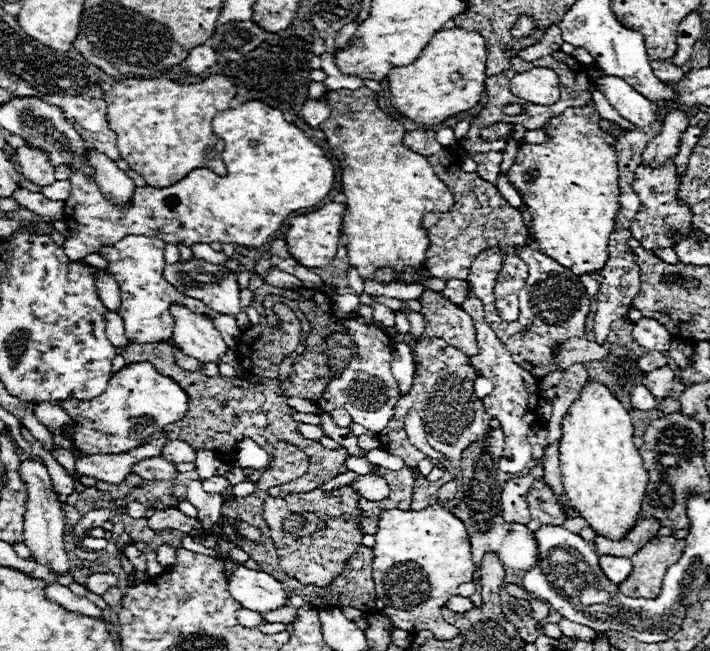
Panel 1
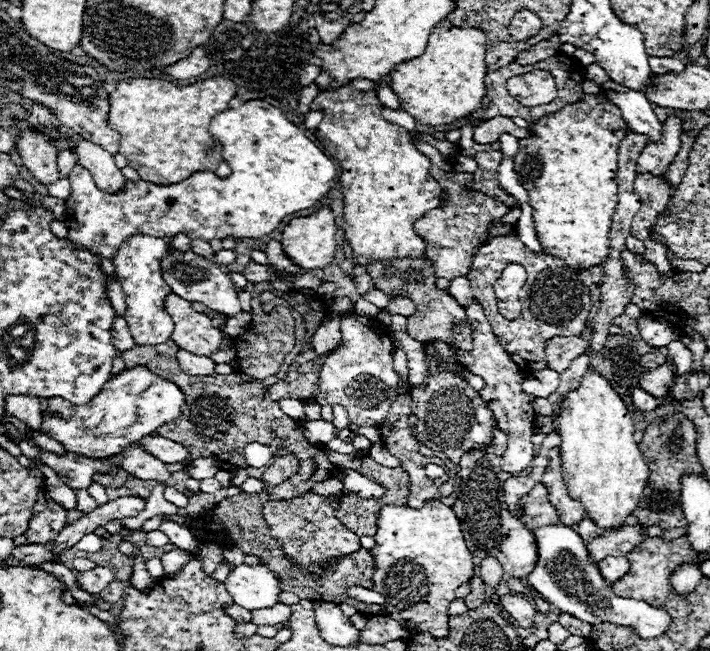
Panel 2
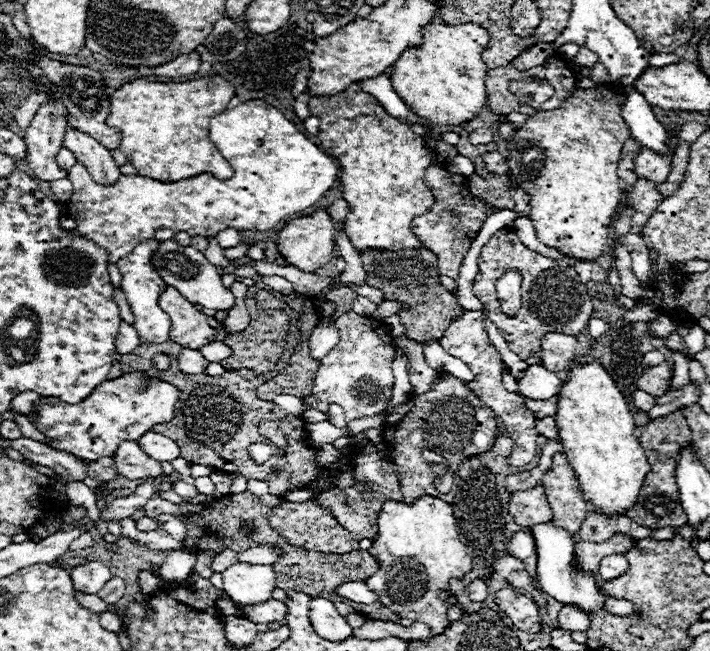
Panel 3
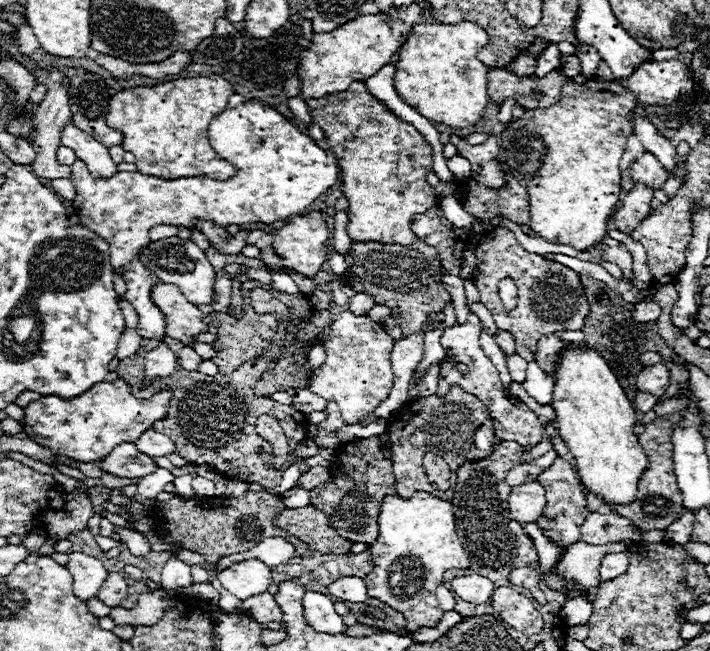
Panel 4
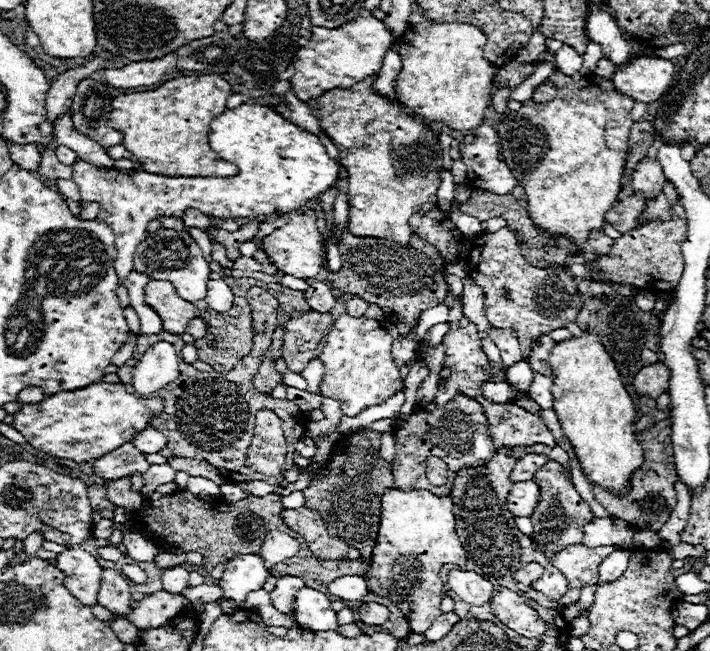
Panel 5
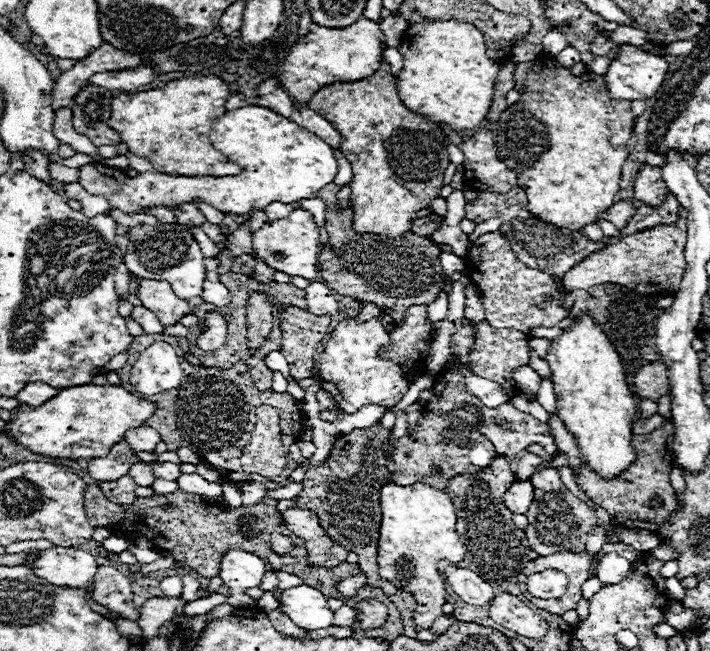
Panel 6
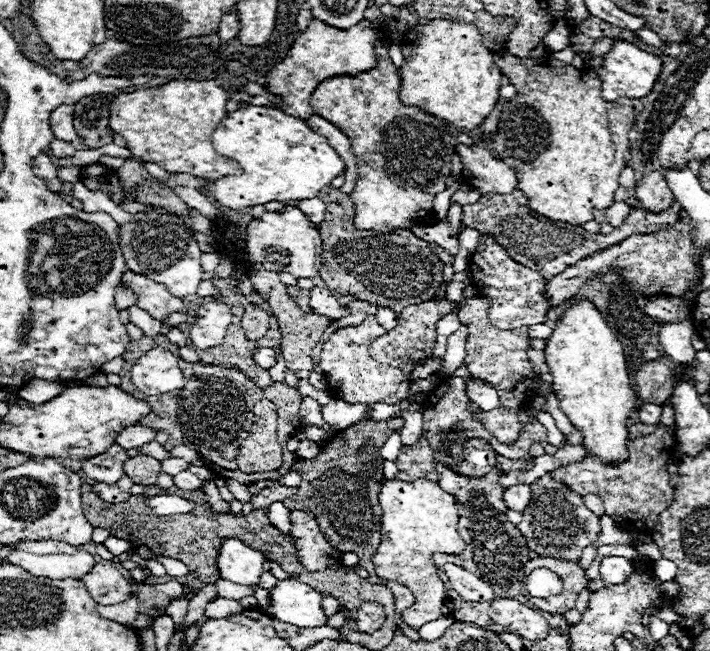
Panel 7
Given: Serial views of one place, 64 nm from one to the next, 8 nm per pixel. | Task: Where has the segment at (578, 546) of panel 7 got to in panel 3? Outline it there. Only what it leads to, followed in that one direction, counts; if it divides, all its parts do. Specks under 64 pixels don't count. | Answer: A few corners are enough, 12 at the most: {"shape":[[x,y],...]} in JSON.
{"shape":[[564,454],[540,478],[554,514],[548,524],[576,536],[588,516]]}

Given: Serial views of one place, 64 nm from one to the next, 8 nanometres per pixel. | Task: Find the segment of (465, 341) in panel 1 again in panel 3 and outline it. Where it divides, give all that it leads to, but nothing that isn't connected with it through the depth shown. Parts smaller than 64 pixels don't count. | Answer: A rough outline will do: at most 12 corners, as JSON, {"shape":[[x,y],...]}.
{"shape":[[422,248],[362,252],[366,284],[404,302],[404,336],[442,338],[458,316]]}

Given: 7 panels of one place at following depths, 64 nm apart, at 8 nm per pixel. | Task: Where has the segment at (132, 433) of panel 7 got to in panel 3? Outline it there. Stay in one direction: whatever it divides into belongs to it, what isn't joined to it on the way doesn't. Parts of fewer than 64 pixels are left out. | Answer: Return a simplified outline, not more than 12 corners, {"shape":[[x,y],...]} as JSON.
{"shape":[[148,430],[138,444],[150,458],[172,462],[180,448],[170,438]]}

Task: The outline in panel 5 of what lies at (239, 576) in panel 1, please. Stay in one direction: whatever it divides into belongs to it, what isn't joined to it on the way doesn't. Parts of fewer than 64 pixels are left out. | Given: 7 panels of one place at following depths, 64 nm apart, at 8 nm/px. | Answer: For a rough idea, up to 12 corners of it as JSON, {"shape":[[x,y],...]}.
{"shape":[[254,554],[232,556],[220,586],[242,607],[270,572]]}

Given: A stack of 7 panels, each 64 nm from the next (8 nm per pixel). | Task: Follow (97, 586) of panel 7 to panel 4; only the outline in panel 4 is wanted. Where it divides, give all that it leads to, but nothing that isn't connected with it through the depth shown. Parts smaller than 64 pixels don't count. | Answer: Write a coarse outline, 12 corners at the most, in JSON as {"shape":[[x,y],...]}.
{"shape":[[110,572],[100,586],[98,600],[118,608],[128,596],[128,584]]}

